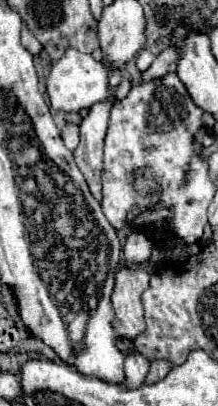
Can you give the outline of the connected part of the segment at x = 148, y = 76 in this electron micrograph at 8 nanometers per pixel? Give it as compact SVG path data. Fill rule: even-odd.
M168 46L154 60L154 64L146 72L142 72L142 80L154 80L154 78L160 78L160 76L164 76L168 72L176 72L178 60L180 60L180 48L178 46Z

